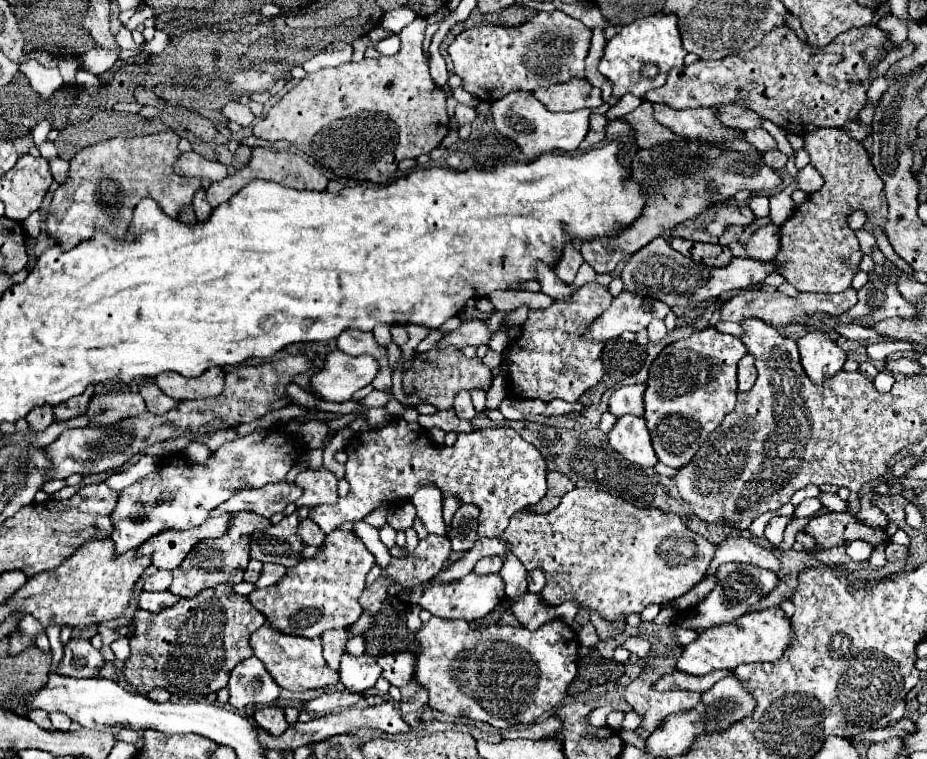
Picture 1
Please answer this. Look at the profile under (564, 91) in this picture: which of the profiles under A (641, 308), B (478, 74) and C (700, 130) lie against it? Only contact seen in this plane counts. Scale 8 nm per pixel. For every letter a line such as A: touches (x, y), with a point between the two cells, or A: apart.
A: apart
B: touches (560, 82)
C: apart

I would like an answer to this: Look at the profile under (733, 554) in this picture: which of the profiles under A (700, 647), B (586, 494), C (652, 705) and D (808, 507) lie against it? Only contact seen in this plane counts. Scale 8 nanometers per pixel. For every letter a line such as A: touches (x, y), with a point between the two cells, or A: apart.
A: apart
B: touches (711, 561)
C: apart
D: apart

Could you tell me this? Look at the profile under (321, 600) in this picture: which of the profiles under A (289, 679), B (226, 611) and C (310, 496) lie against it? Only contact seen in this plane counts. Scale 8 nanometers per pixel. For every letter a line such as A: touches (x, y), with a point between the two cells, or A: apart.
A: touches (289, 634)
B: touches (256, 609)
C: apart

